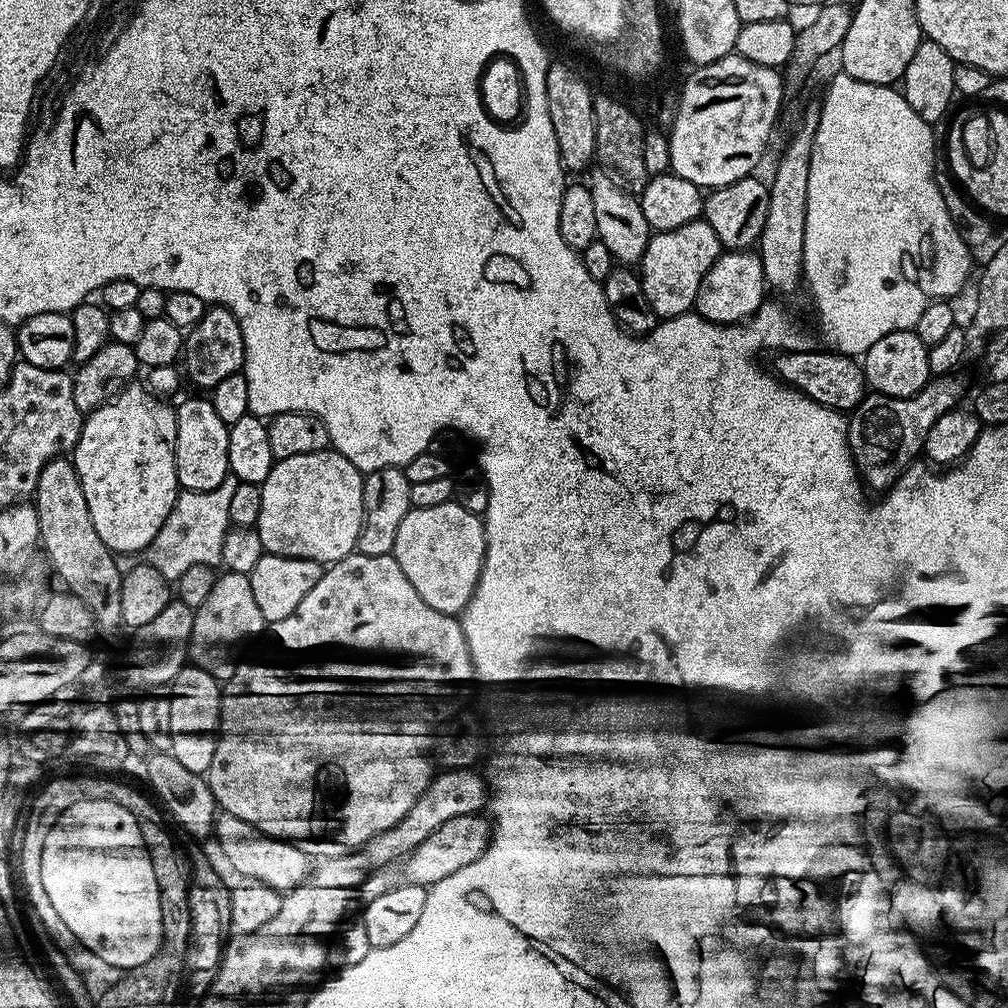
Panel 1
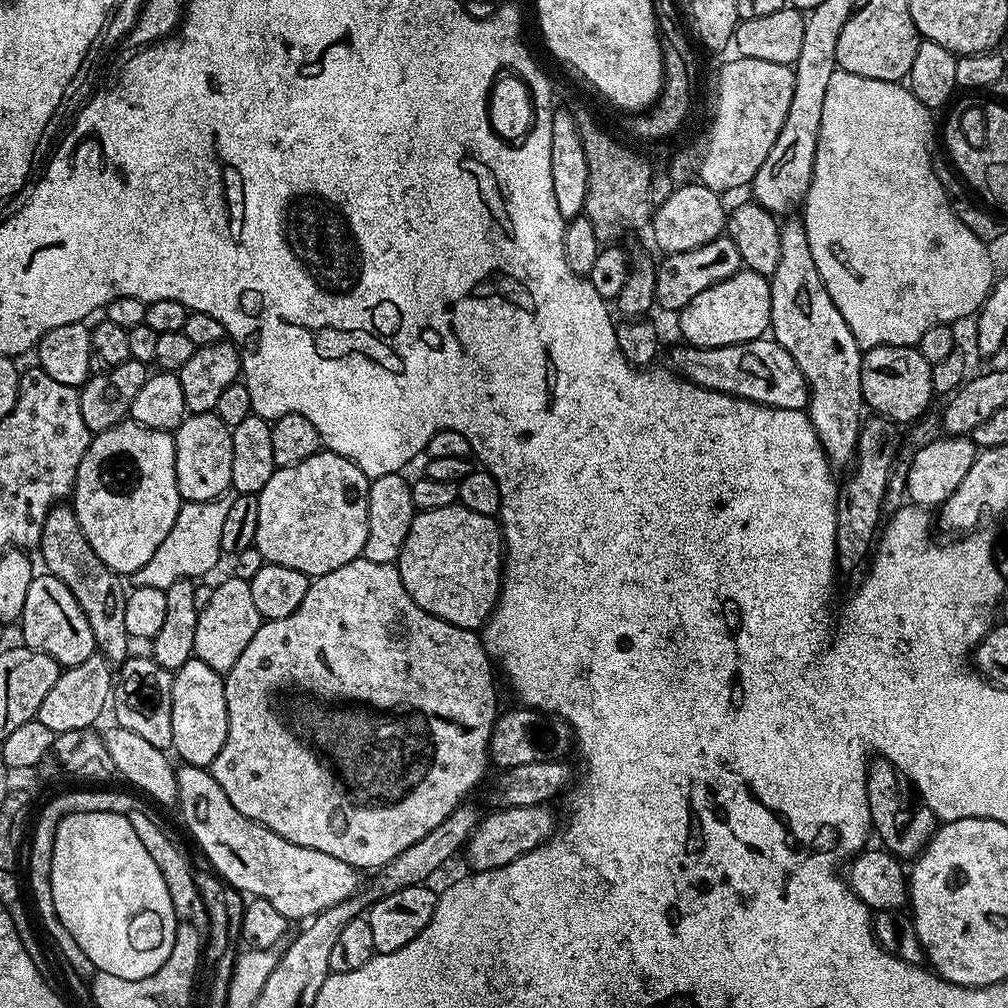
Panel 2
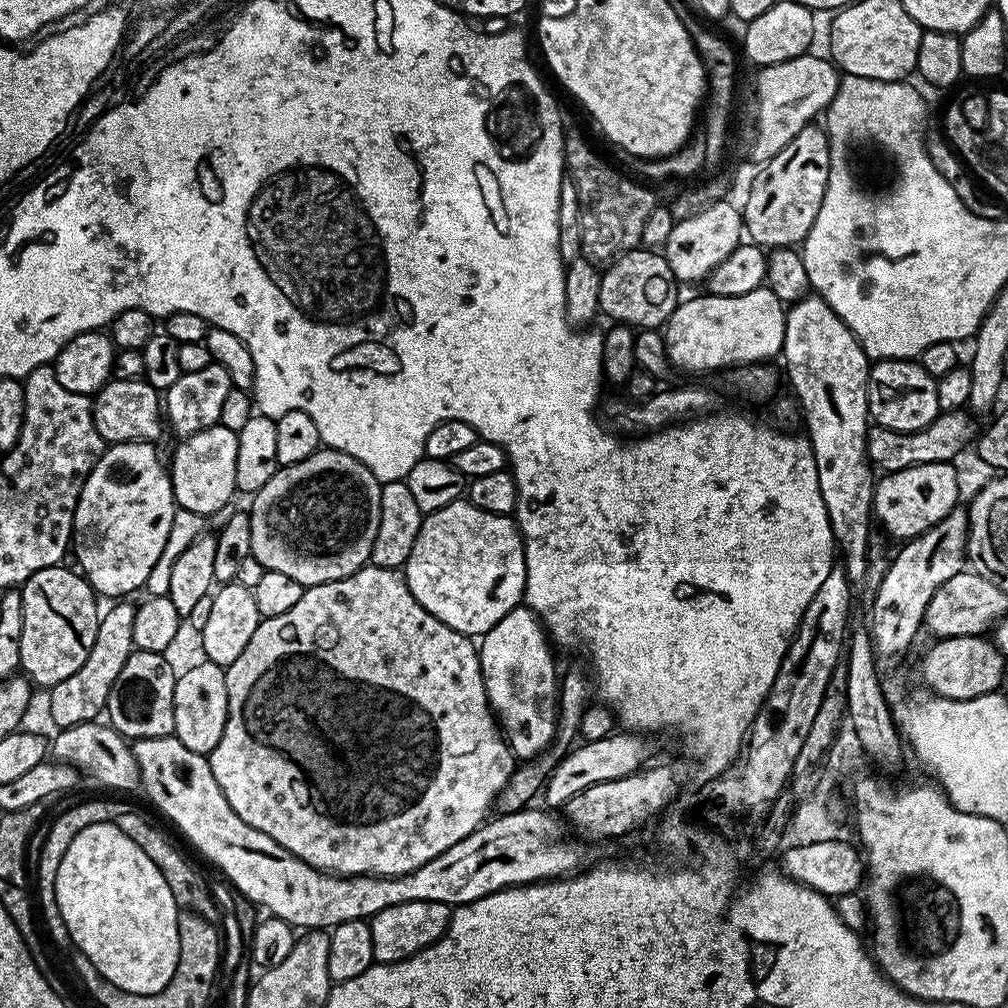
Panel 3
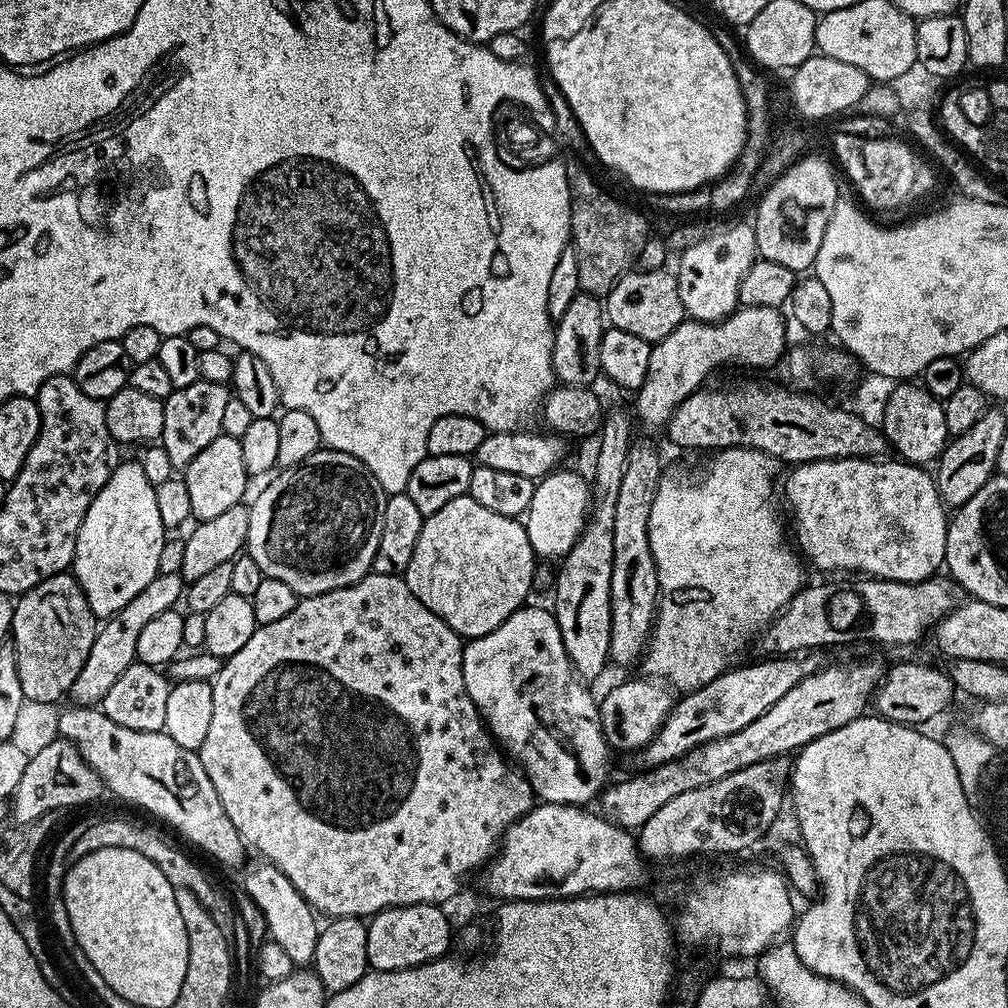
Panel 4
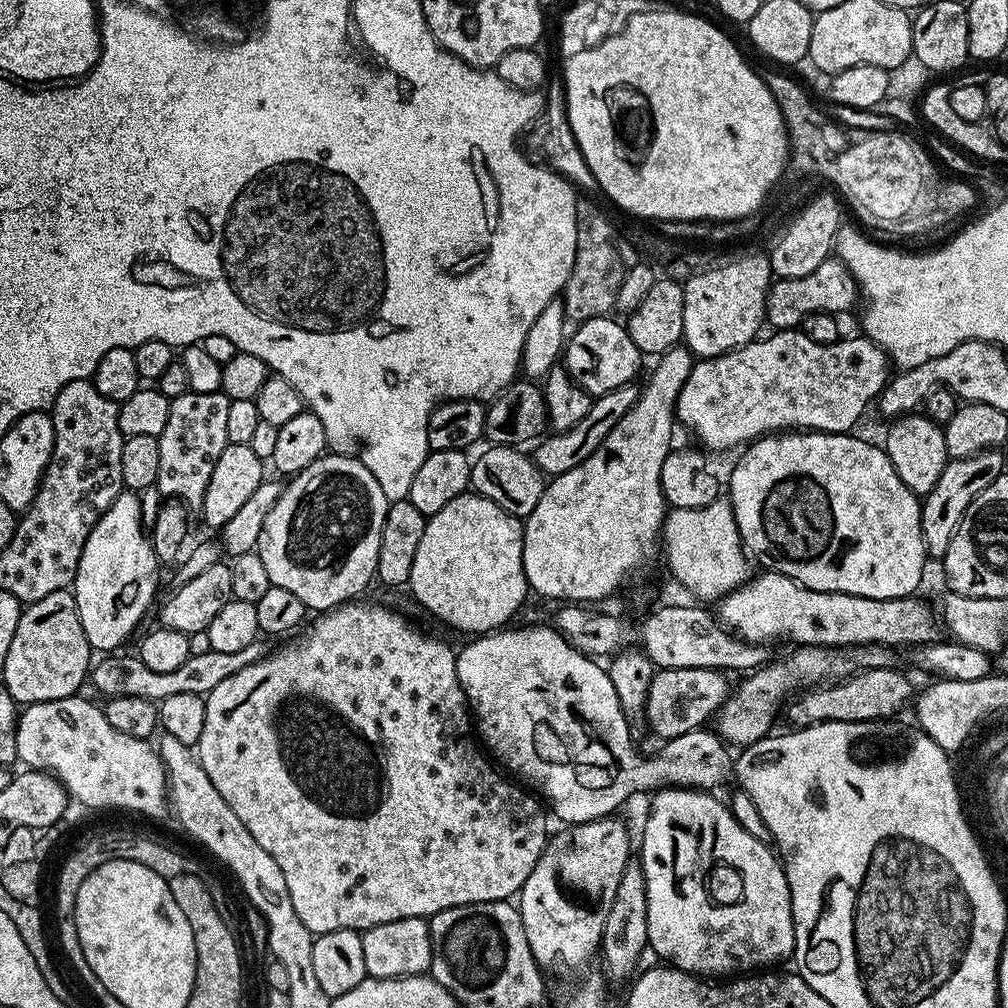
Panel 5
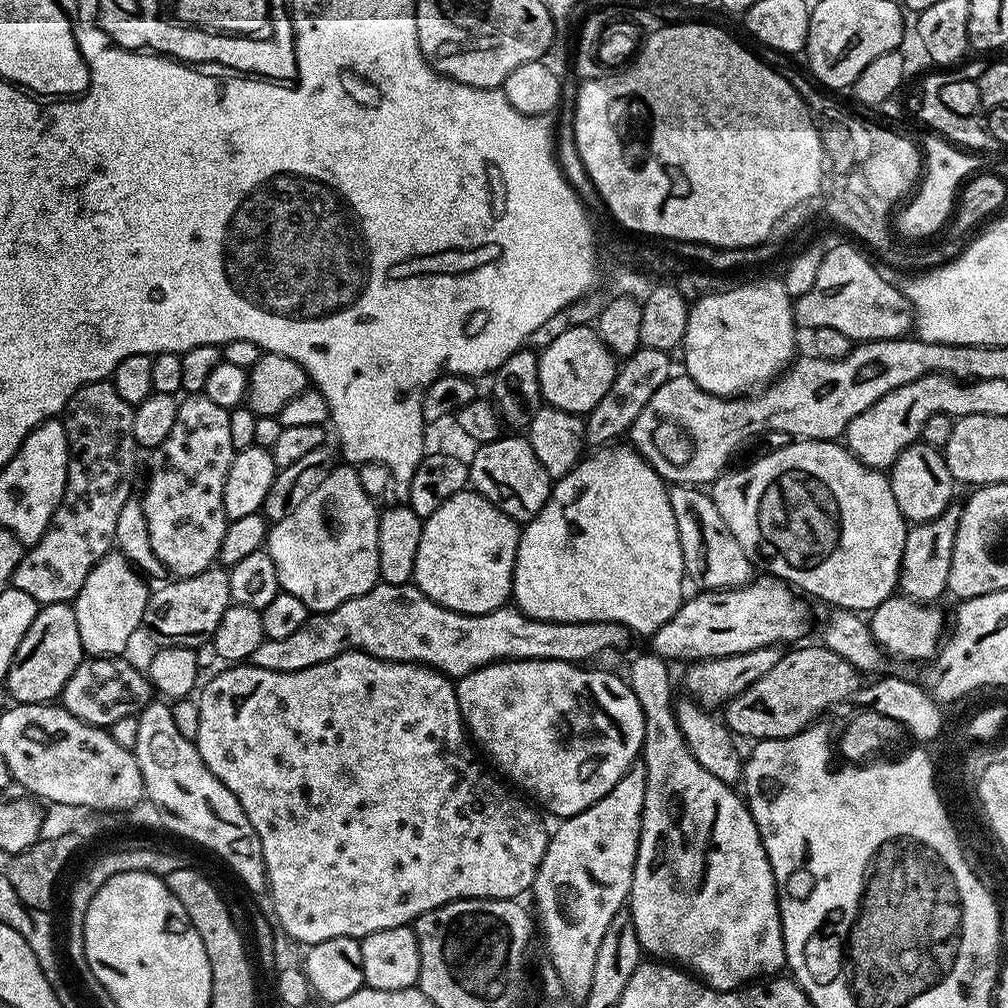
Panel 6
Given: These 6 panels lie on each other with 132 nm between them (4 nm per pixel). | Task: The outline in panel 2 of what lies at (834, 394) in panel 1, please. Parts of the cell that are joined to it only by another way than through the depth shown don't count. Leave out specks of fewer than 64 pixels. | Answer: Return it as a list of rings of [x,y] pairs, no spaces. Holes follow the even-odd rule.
[[[761,338],[721,348],[694,348],[676,342],[668,352],[668,360],[672,363],[670,368],[673,373],[700,388],[709,388],[711,392],[737,396],[739,400],[765,404],[767,408],[807,409],[808,383],[794,358],[790,358],[788,351],[777,340]]]

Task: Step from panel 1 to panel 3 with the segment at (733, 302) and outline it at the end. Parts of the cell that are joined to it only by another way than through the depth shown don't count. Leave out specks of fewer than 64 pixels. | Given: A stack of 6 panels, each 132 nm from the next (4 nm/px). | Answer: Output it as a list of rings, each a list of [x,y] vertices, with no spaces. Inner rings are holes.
[[[761,286],[750,290],[750,294],[737,296],[703,295],[681,299],[674,314],[670,314],[667,324],[663,325],[664,352],[673,369],[681,368],[684,372],[712,372],[715,368],[727,370],[742,364],[763,364],[771,361],[771,356],[779,357],[783,353],[786,306],[770,286]]]

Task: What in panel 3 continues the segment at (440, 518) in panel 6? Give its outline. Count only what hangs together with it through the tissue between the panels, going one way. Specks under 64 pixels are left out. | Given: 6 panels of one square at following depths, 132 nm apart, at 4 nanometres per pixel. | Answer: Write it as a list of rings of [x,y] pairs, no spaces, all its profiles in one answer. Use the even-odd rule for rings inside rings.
[[[464,498],[454,500],[425,515],[402,575],[410,594],[414,594],[417,602],[434,614],[438,622],[469,638],[483,638],[495,624],[506,618],[506,614],[510,614],[510,610],[521,607],[526,586],[524,539],[512,516],[478,510],[478,506],[469,504]]]

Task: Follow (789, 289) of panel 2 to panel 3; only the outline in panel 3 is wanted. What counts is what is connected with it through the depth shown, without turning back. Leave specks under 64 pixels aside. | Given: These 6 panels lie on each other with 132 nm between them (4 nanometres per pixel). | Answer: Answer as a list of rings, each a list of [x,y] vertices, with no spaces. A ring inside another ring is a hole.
[[[809,294],[797,300],[785,311],[786,334],[782,361],[788,371],[788,380],[796,391],[799,411],[804,411],[804,424],[808,441],[814,450],[814,462],[818,466],[818,490],[822,490],[822,502],[826,502],[826,514],[830,518],[830,530],[835,547],[844,555],[842,567],[849,585],[860,586],[867,570],[867,546],[874,528],[872,499],[876,493],[873,465],[867,454],[867,434],[870,427],[868,415],[868,370],[870,361],[862,350],[860,340],[848,329],[846,322],[834,314],[834,310],[819,294]]]

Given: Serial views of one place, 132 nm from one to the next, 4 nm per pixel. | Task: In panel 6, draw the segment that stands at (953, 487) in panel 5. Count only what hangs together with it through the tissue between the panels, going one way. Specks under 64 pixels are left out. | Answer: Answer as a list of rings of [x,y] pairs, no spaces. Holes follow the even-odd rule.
[[[952,503],[938,518],[925,524],[914,524],[906,534],[906,546],[900,563],[899,591],[911,600],[936,602],[940,595],[948,592],[950,562],[954,554],[954,542],[958,534],[958,522],[962,508],[959,503]]]

